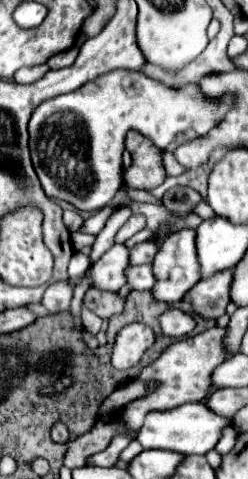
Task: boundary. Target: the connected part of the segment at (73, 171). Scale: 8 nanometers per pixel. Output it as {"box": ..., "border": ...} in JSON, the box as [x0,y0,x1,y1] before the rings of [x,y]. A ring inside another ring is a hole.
{"box":[28,69,232,211],"border":[[[114,69],[106,75],[100,75],[94,81],[84,83],[80,89],[60,95],[60,97],[54,97],[54,99],[48,99],[34,109],[32,119],[28,123],[32,165],[34,165],[48,197],[64,199],[80,211],[100,211],[102,207],[106,207],[112,201],[112,197],[116,195],[116,191],[122,185],[122,151],[124,151],[126,133],[130,129],[144,133],[160,149],[166,149],[175,137],[172,143],[176,148],[186,141],[204,135],[208,129],[212,129],[212,125],[216,125],[230,107],[232,107],[230,97],[210,101],[208,97],[204,97],[204,93],[200,93],[198,87],[182,89],[182,91],[168,89],[166,85],[152,81],[150,77],[146,77],[140,71]]]}

